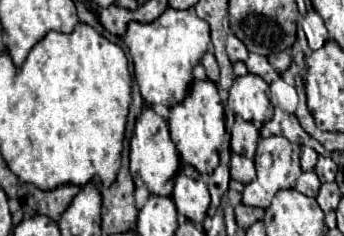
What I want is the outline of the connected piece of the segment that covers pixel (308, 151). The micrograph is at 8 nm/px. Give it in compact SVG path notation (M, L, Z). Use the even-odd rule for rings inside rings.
M304 148L302 156L300 156L300 166L302 170L314 170L316 166L316 158L318 154L312 148Z

